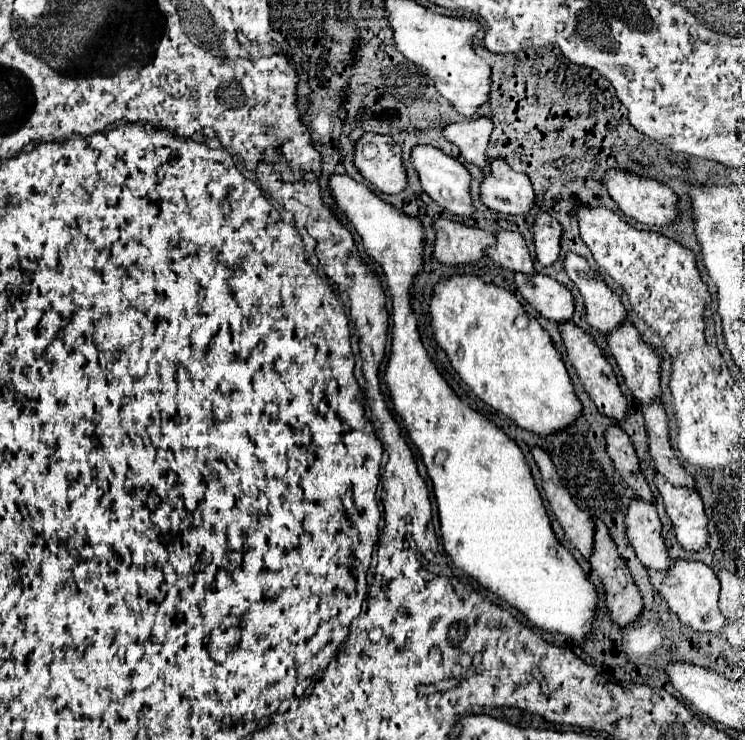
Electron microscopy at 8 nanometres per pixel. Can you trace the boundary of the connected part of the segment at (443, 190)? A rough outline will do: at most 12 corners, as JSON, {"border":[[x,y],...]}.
{"border":[[416,146],[412,164],[424,192],[472,218],[470,172],[434,146]]}

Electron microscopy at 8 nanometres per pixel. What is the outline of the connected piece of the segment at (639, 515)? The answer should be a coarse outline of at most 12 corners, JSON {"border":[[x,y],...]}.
{"border":[[632,500],[626,536],[638,560],[670,570],[656,506]]}

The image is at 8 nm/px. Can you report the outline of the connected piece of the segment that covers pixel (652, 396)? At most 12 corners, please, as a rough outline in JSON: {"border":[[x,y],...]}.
{"border":[[626,322],[608,338],[642,404],[662,400],[662,358]]}

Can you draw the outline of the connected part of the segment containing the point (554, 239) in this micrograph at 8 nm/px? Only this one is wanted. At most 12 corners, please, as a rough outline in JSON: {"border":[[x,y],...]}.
{"border":[[540,212],[534,250],[542,266],[560,256],[562,226]]}

